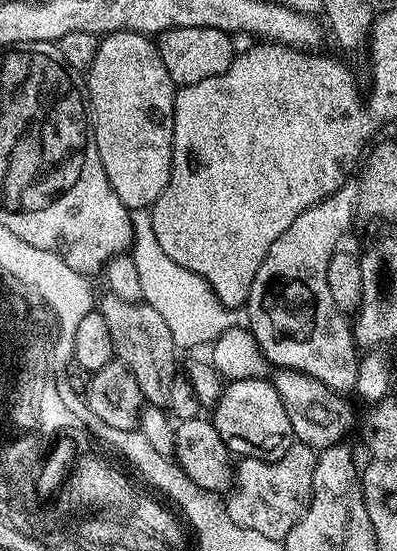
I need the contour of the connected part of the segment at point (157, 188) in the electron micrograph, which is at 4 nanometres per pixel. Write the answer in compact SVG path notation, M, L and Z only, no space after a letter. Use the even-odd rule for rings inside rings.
M117 30L115 34L107 34L99 41L96 60L92 60L90 69L84 78L84 85L88 91L88 113L92 123L92 133L96 152L100 156L100 164L104 164L104 172L108 176L108 184L112 184L112 192L120 196L127 210L133 212L153 207L154 201L164 192L170 179L170 157L174 147L174 95L176 87L168 76L168 68L164 68L164 60L160 60L157 45L147 35L137 34L135 30Z

